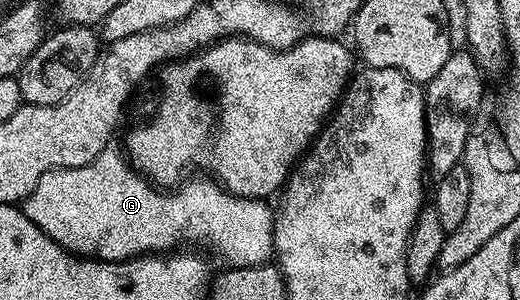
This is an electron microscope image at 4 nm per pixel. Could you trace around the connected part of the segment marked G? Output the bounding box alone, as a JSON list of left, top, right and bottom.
[23,145,275,267]

